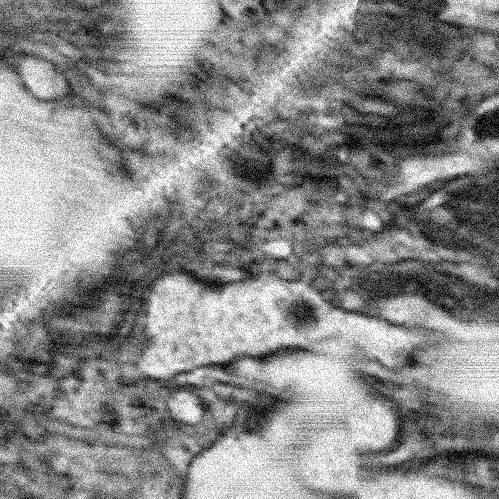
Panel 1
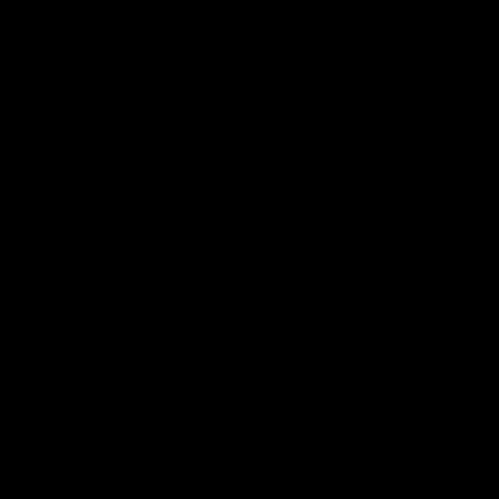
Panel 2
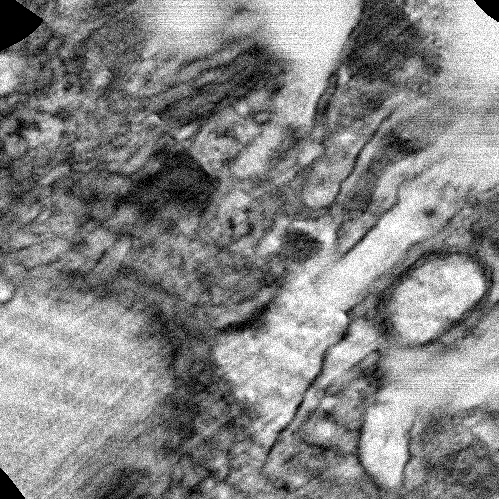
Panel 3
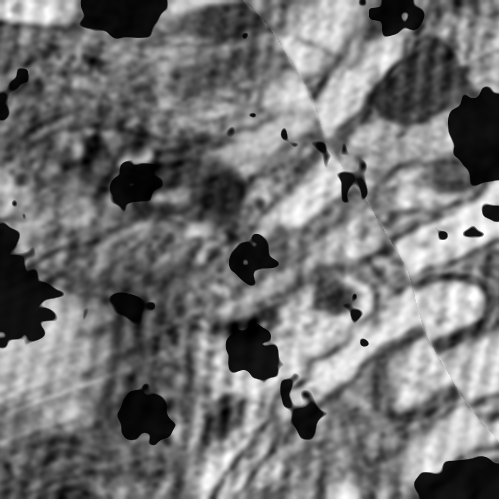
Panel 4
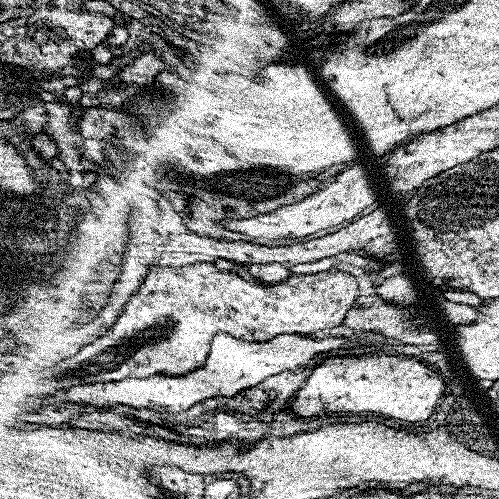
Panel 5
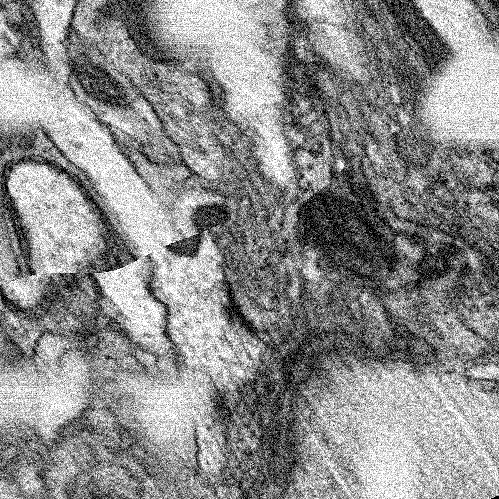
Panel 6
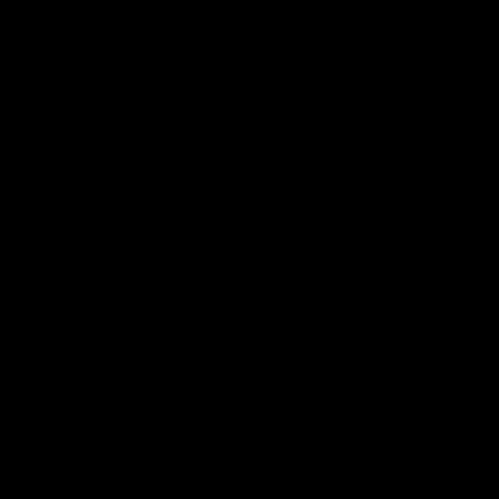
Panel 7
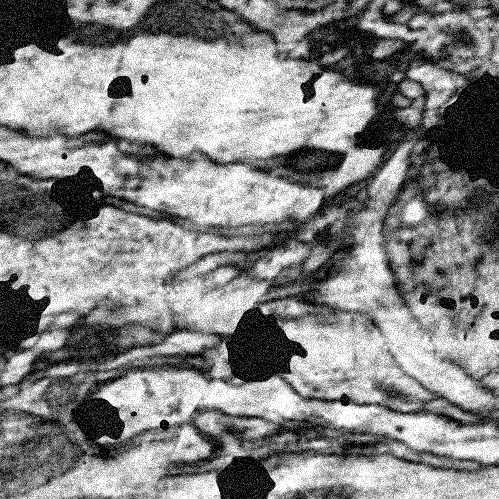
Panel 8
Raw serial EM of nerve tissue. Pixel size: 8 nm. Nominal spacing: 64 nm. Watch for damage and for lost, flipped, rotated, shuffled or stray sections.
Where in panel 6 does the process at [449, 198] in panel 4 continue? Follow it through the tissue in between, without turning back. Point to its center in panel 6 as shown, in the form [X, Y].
[119, 105]

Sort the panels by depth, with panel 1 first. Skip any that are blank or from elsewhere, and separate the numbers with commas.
1, 3, 6, 4, 5, 8

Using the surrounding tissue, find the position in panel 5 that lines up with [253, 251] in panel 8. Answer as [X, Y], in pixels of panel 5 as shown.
[307, 259]

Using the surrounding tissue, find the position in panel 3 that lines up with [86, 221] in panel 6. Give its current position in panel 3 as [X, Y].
[402, 292]

